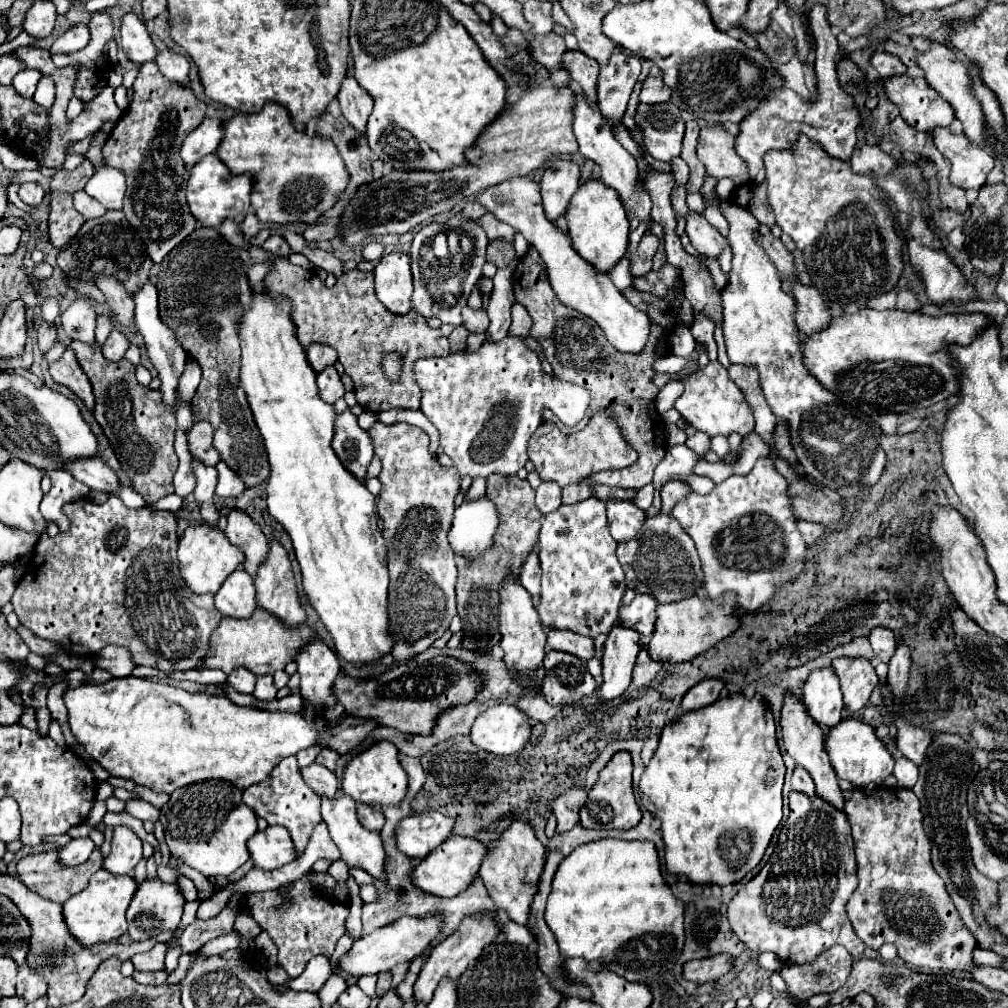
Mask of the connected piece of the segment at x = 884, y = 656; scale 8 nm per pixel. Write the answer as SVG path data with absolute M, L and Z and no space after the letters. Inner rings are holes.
M873 627L869 633L869 641L877 655L877 661L889 661L897 647L897 639L895 639L893 631L887 627Z

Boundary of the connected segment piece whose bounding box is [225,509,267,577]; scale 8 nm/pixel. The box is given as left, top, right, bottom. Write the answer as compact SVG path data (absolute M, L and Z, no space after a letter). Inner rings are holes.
M229 509L227 513L227 539L245 553L245 571L255 577L257 567L267 557L267 537L261 527L241 509Z

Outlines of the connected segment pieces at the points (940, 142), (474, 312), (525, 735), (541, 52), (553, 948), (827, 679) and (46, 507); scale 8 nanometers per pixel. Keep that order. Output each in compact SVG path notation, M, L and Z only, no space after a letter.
M945 127L933 129L935 147L951 161L949 181L965 191L979 191L987 183L995 159L979 145L971 145L965 135L953 135Z
M463 309L463 325L469 333L485 333L489 327L489 317L485 309Z
M495 705L483 711L471 729L471 741L495 755L519 753L531 739L533 725L515 705Z
M547 33L541 37L531 37L531 57L539 63L543 63L549 71L551 71L551 81L555 87L565 87L565 85L573 85L573 81L569 79L567 71L563 69L563 61L561 55L565 53L565 41L561 35L557 33Z
M549 851L547 853L547 863L545 863L545 869L543 869L543 875L541 875L541 881L539 881L539 891L535 895L535 901L531 905L531 919L529 919L529 929L533 931L535 939L537 939L537 945L539 945L539 965L541 965L541 971L553 981L553 987L565 995L575 995L575 997L581 997L581 999L589 999L591 993L587 987L583 985L571 985L565 977L563 977L563 969L561 969L561 963L563 963L563 957L557 949L557 941L555 941L555 935L551 933L551 929L547 927L545 919L543 919L543 911L545 911L545 901L547 901L547 895L551 893L551 879L557 871L557 865L559 861L563 859L563 855L559 851Z
M819 669L811 673L803 687L803 705L825 731L839 725L845 705L839 679L833 669Z
M51 471L51 489L49 493L45 493L43 501L41 501L41 513L45 517L45 521L55 521L59 525L59 531L67 531L69 529L69 519L65 517L65 513L61 511L61 507L69 501L77 501L83 497L89 497L89 489L85 489L85 485L81 481L75 481L75 477L69 477L67 471Z

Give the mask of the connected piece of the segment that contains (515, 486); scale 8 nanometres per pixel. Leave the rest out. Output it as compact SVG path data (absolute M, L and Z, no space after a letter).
M491 475L487 477L487 499L497 507L499 513L499 527L493 537L495 545L491 545L491 553L485 553L479 557L479 561L457 557L457 613L463 621L463 645L479 653L487 653L495 643L499 643L499 583L507 573L519 575L519 567L529 551L537 545L537 535L541 529L541 513L535 507L535 489L529 485L529 481L521 481L517 475Z

